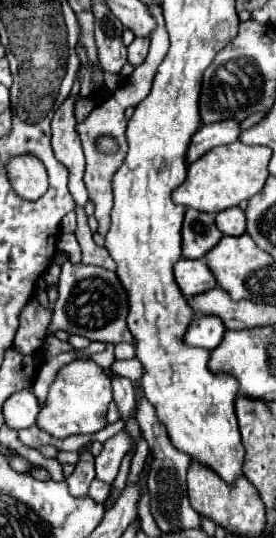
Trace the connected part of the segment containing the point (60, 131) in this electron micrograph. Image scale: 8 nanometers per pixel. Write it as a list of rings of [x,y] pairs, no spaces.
[[[80,96],[64,100],[64,104],[56,110],[54,120],[52,120],[52,150],[54,156],[60,164],[66,166],[70,180],[68,180],[68,190],[76,202],[76,206],[86,206],[88,192],[84,186],[84,154],[82,154],[82,144],[78,138],[78,132],[74,130],[76,120],[74,120],[74,102]]]

